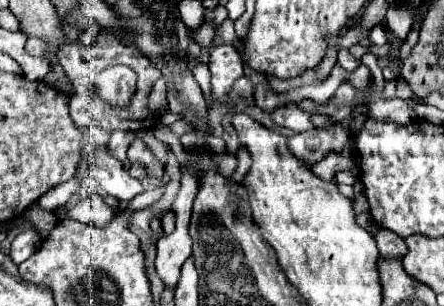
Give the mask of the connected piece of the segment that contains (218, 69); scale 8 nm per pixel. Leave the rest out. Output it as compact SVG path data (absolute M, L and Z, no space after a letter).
M221 45L211 51L209 61L213 101L225 103L231 85L243 75L243 59L237 45Z

